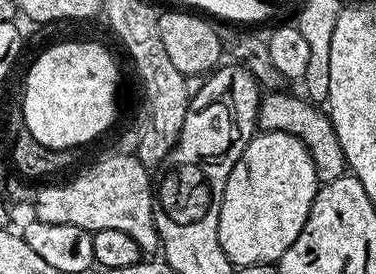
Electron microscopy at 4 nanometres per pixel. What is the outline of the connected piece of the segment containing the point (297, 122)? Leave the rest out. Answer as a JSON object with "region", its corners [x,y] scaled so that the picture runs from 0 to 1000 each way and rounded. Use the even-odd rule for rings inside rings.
{"region":[[[750,325],[707,343],[684,394],[684,460],[694,478],[750,478],[774,485],[806,515],[806,529],[827,558],[832,599],[843,620],[846,657],[856,672],[920,635],[923,599],[918,562],[902,529],[902,500],[886,467],[872,416],[846,380],[822,372],[798,343],[766,347],[766,328]]]}

